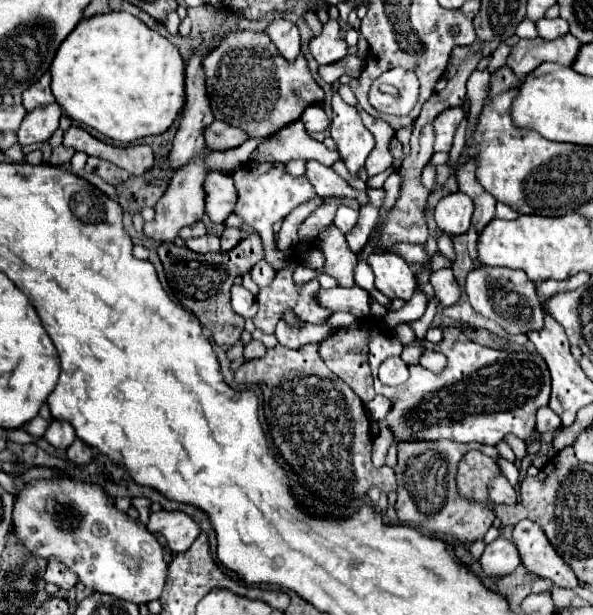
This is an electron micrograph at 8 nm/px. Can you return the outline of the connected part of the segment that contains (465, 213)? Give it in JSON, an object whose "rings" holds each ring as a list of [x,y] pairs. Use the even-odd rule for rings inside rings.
{"rings":[[[456,192],[456,194],[446,194],[438,206],[436,206],[436,224],[444,234],[450,236],[460,236],[464,232],[468,232],[470,228],[470,218],[474,212],[474,204],[468,196],[464,196],[464,192]]]}

